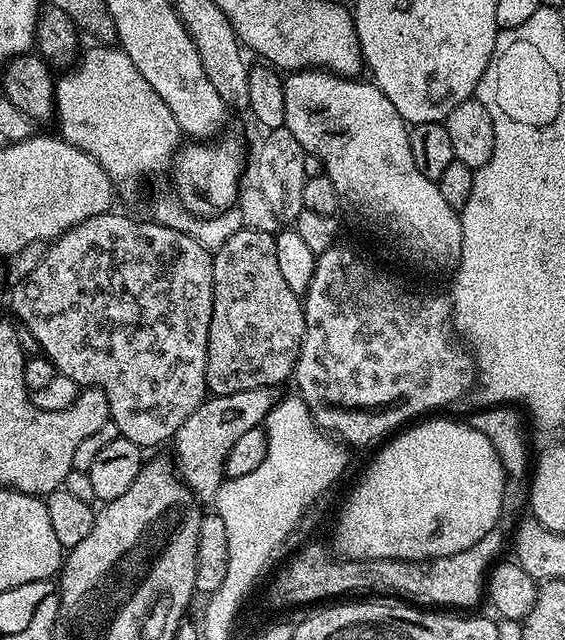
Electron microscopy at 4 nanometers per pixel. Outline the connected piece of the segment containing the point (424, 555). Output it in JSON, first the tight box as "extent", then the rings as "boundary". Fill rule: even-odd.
{"extent":[333,418,506,560],"boundary":[[[434,418],[411,423],[405,430],[391,435],[386,442],[390,444],[381,445],[383,448],[375,454],[370,469],[351,490],[334,528],[333,547],[339,557],[347,560],[435,560],[468,550],[468,546],[480,542],[480,538],[496,526],[502,513],[506,471],[496,450],[492,450],[492,442],[469,423],[430,419]]]}

